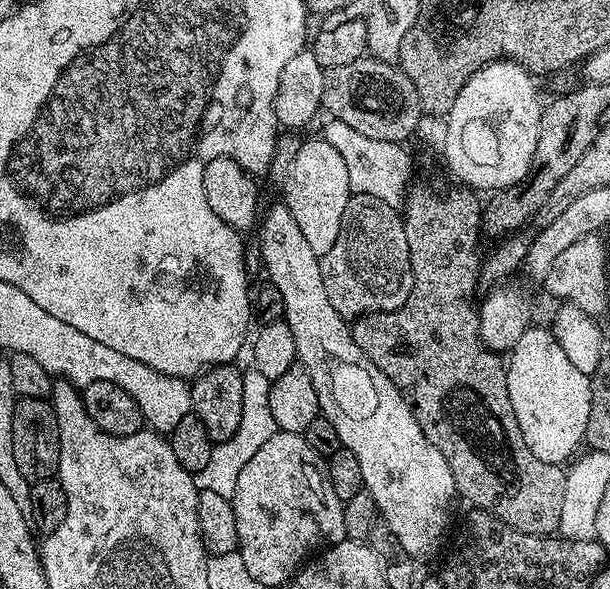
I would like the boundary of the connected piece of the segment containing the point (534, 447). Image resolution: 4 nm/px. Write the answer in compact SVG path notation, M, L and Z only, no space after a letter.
M528 327L525 335L517 339L506 362L509 403L513 403L517 427L521 427L525 443L529 443L529 451L537 459L545 459L545 463L563 465L566 457L576 456L575 448L584 444L587 435L591 378L573 367L550 328L535 328Z

